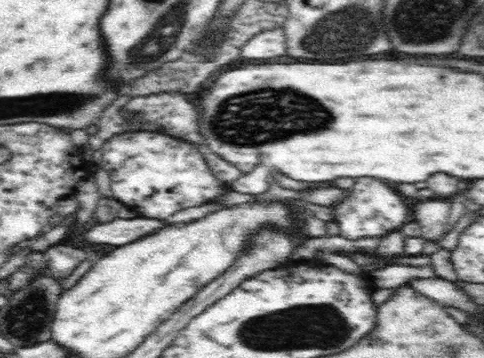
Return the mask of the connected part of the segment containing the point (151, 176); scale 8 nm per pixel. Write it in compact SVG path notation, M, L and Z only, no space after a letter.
M153 131L121 133L109 138L100 150L114 198L137 216L159 221L174 210L204 204L204 200L218 196L222 190L198 150L178 137Z

